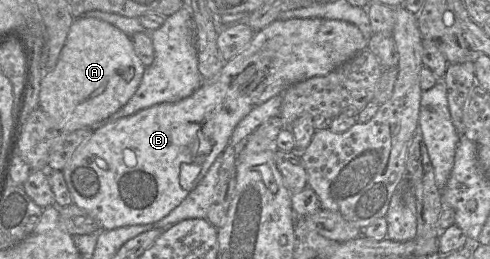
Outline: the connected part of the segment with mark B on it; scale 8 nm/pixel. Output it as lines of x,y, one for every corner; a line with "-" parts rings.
294,18
276,20
264,29
255,33
249,45
239,52
233,59
226,62
220,73
213,80
203,82
189,97
174,103
160,103
137,113
108,122
94,129
89,138
84,140
74,151
63,168
63,176
73,199
73,203
86,210
99,224
101,230
112,230
132,225
156,223
176,208
186,196
198,185
207,171
221,156
229,144
230,137
237,124
255,107
266,102
273,96
282,94
290,86
316,76
325,76
351,59
355,54
366,49
368,42
364,39
359,28
349,22
322,18

